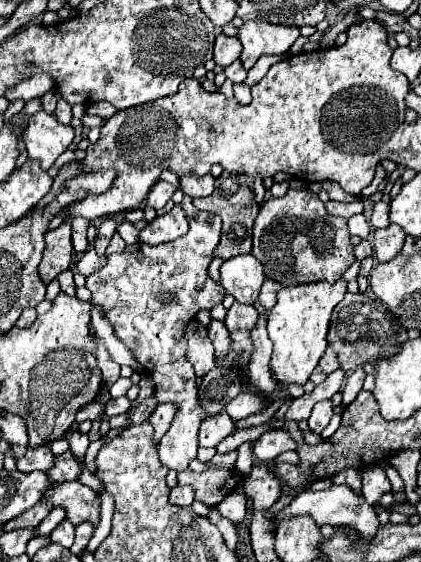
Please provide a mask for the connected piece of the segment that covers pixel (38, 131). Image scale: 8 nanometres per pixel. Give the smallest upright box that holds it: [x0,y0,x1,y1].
[24,111,74,171]

